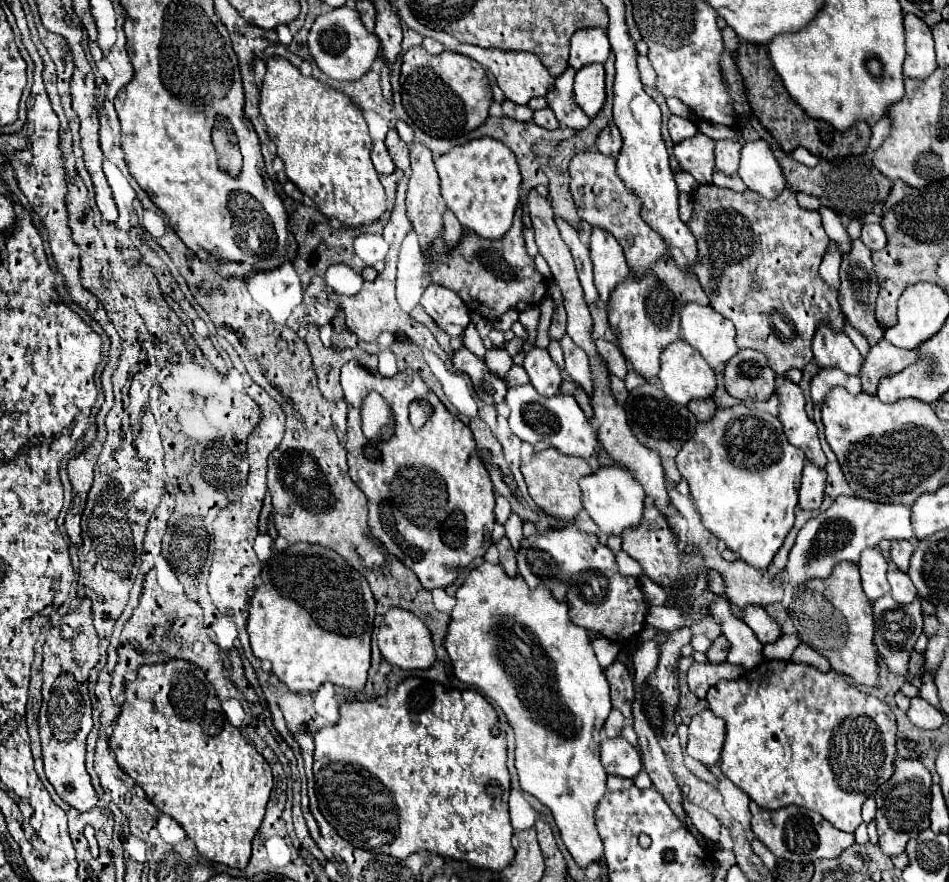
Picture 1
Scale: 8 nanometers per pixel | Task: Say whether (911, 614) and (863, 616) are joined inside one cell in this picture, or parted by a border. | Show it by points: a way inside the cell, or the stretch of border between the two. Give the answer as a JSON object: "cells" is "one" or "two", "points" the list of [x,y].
{"cells":"two","points":[[872,603],[875,629],[874,641],[876,647],[878,648],[878,651],[880,652],[881,659]]}

